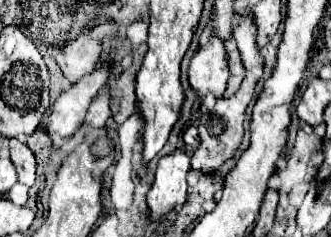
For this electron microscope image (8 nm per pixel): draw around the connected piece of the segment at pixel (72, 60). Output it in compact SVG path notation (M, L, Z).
M85 31L57 55L57 65L61 67L65 79L75 85L83 75L93 73L99 55L101 43L91 39L89 31Z

